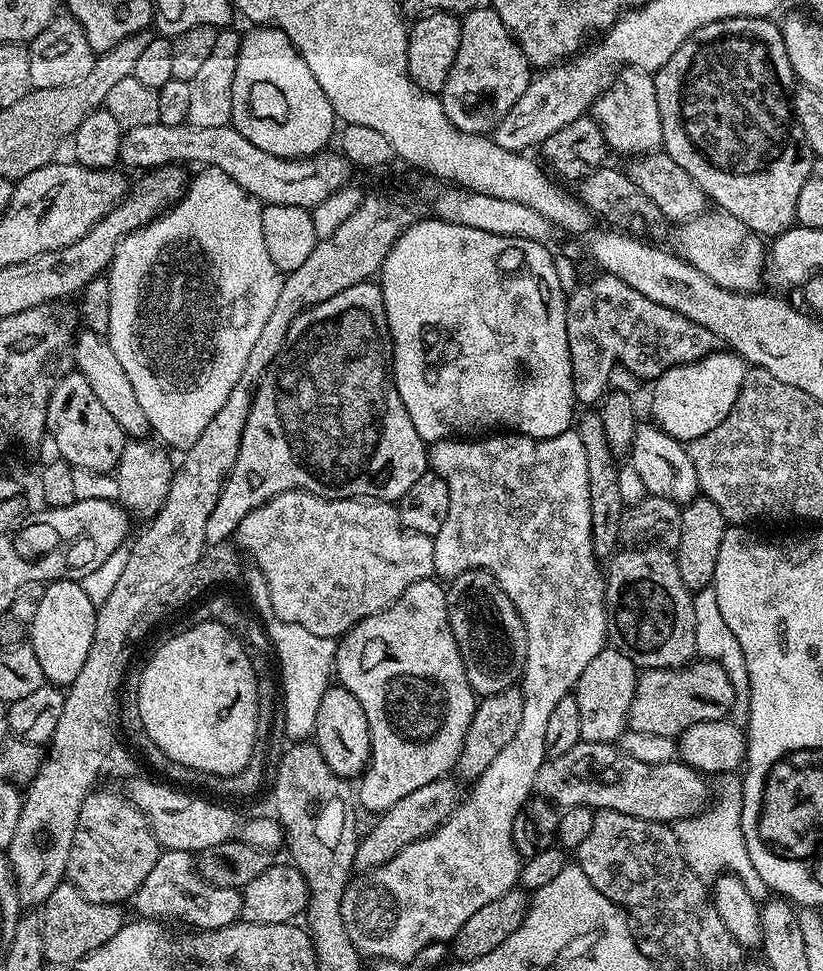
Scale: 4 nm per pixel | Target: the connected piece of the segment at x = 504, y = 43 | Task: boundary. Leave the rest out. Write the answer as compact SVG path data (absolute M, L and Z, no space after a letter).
M477 6L463 13L460 20L460 42L456 61L454 66L450 66L446 86L438 95L446 110L446 118L455 128L473 134L488 134L518 102L518 98L522 98L522 94L533 79L533 69L528 63L526 54L521 50L520 43L512 35L512 31L504 25L502 18L490 6L484 8Z

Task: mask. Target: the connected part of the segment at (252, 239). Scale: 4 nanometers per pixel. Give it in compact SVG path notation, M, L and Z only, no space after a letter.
M204 170L200 177L189 183L185 193L171 205L170 210L151 220L145 228L131 232L118 246L116 257L113 258L106 275L110 282L110 326L106 333L108 344L118 354L118 362L122 362L122 370L126 370L126 378L130 378L130 386L134 386L134 394L138 394L138 406L142 406L144 416L150 421L153 433L161 436L163 443L169 449L180 448L187 450L198 442L202 430L206 430L206 422L222 410L222 404L230 397L230 390L246 369L246 360L250 358L250 350L261 337L270 314L274 311L274 304L278 302L278 294L282 294L284 276L280 268L270 258L270 250L266 250L266 238L262 230L262 218L265 205L251 196L242 186L217 170Z

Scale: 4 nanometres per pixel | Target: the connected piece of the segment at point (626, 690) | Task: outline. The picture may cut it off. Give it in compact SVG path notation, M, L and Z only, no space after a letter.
M605 646L601 652L594 654L594 658L590 658L574 689L578 715L582 718L581 740L599 744L619 741L620 735L628 728L628 711L630 702L634 702L637 675L636 664L615 646Z

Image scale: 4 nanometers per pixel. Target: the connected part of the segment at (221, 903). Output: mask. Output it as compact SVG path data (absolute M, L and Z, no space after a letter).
M164 850L161 851L158 862L154 862L150 874L146 874L146 882L142 882L142 886L138 886L134 897L135 915L157 922L185 920L186 923L193 924L193 929L212 931L218 927L230 926L231 923L240 920L240 897L241 893L235 888L223 888L204 880L197 868L197 861L194 859L193 853L182 850Z

